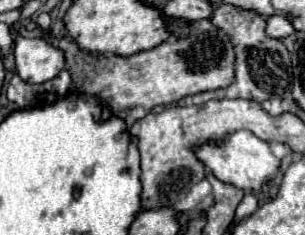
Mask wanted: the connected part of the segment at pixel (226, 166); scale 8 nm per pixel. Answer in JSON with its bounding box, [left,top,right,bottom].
[197,131,281,191]

